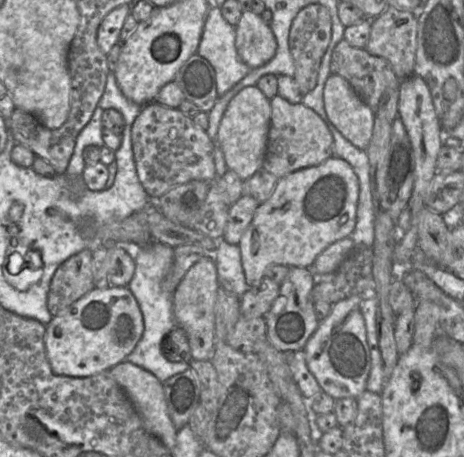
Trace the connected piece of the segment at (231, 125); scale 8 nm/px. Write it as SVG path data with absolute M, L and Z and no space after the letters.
M246 86L229 102L220 121L216 142L220 146L229 170L234 171L243 181L251 177L262 165L267 143L271 119L271 105L264 93L256 86Z

